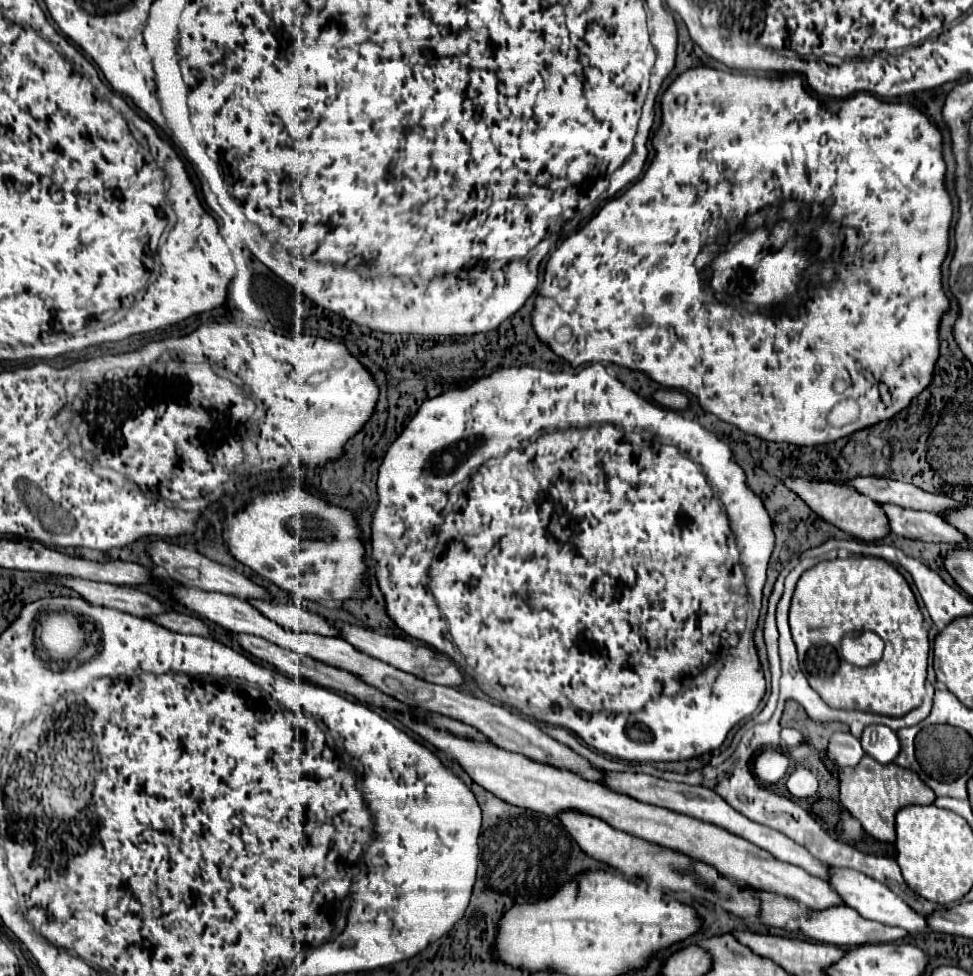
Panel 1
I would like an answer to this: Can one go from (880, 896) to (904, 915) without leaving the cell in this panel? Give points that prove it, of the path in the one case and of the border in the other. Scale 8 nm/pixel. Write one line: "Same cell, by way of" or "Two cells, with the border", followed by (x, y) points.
Same cell, by way of (891, 905)

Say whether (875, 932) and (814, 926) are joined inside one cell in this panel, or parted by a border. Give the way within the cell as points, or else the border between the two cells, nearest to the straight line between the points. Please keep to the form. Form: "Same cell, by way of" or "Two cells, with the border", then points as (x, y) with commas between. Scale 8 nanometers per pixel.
Same cell, by way of (874, 933)

